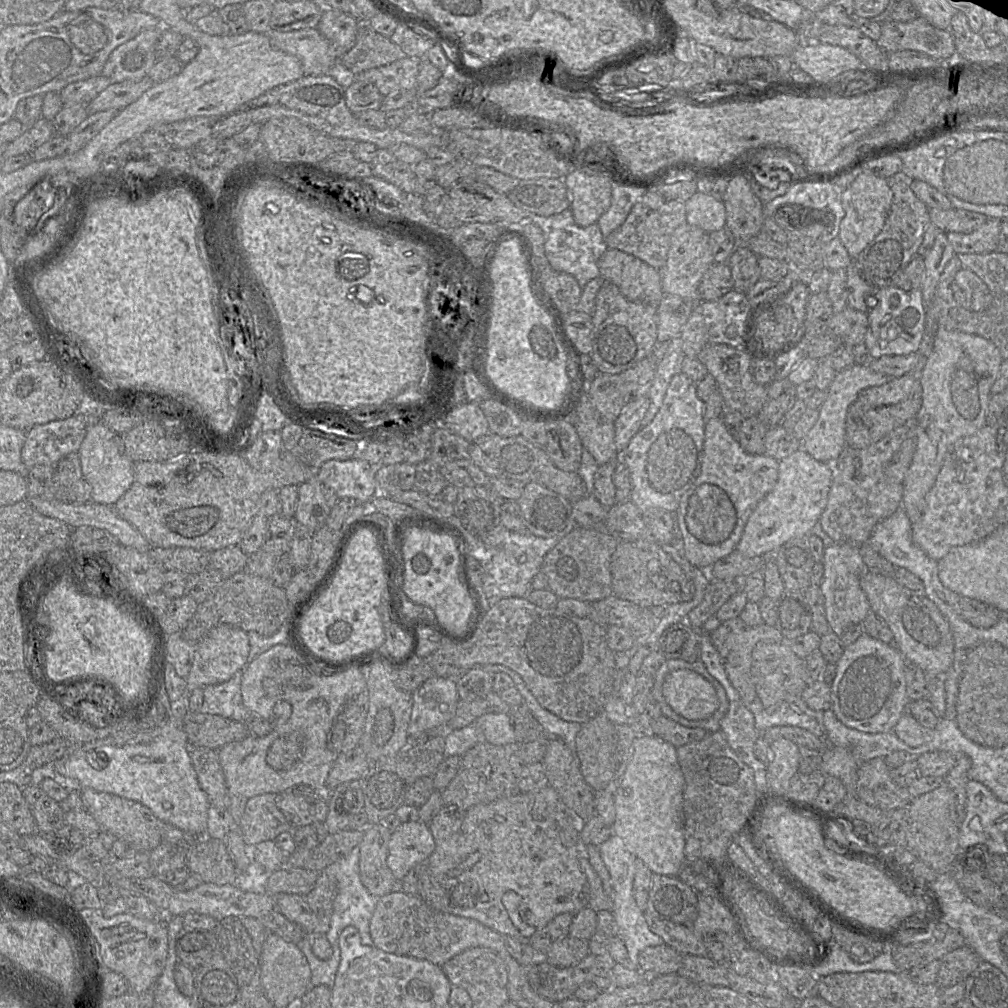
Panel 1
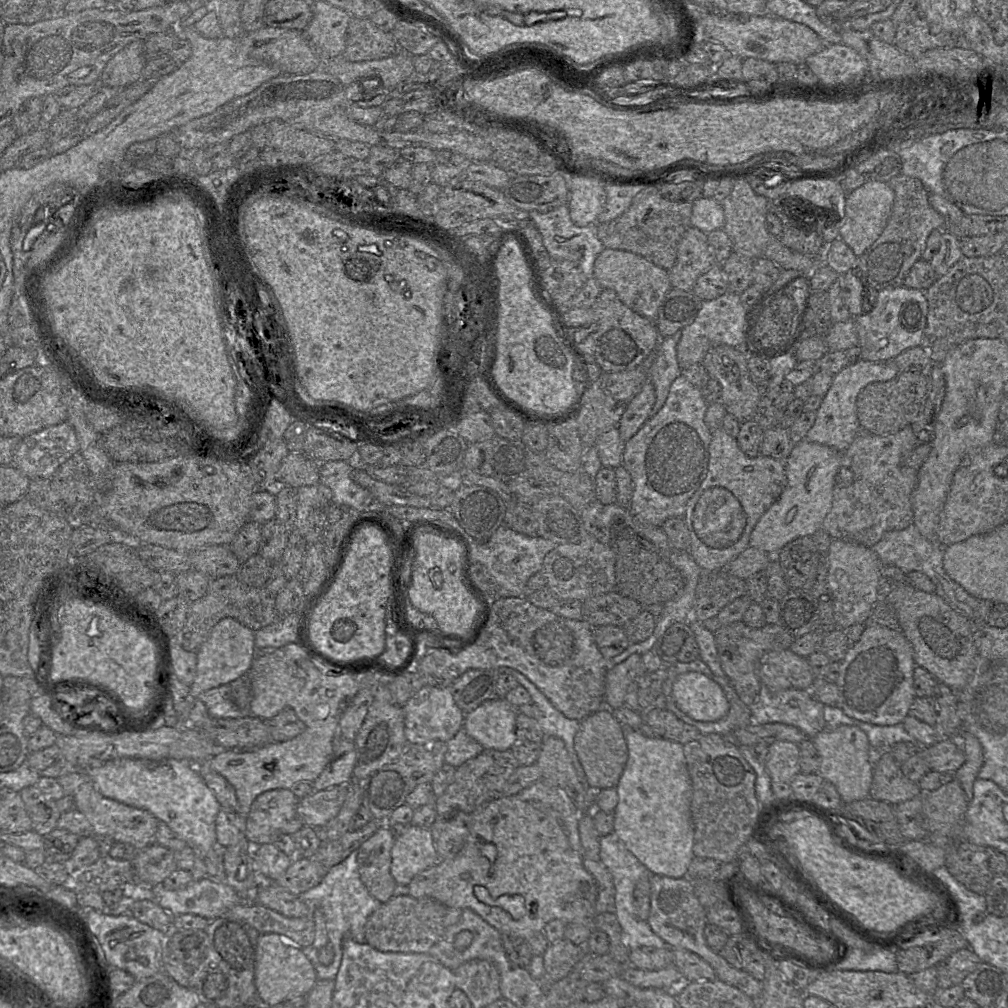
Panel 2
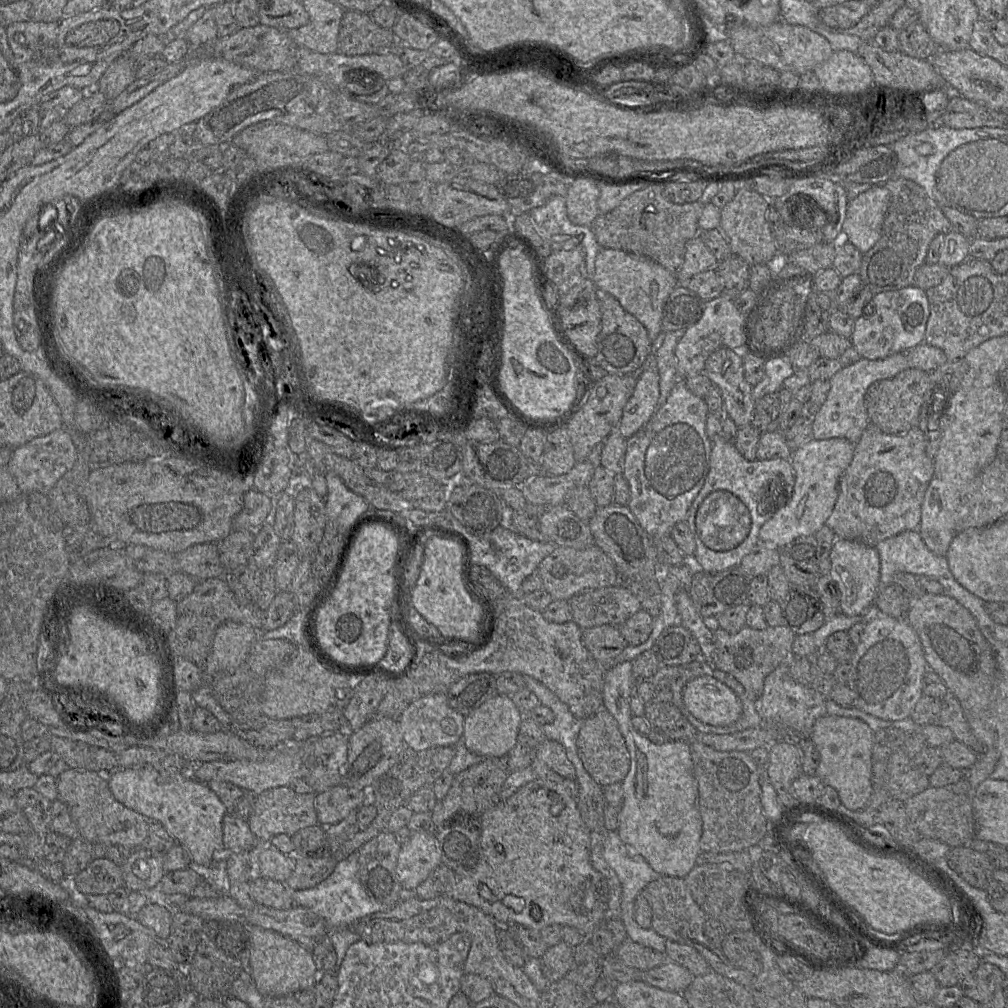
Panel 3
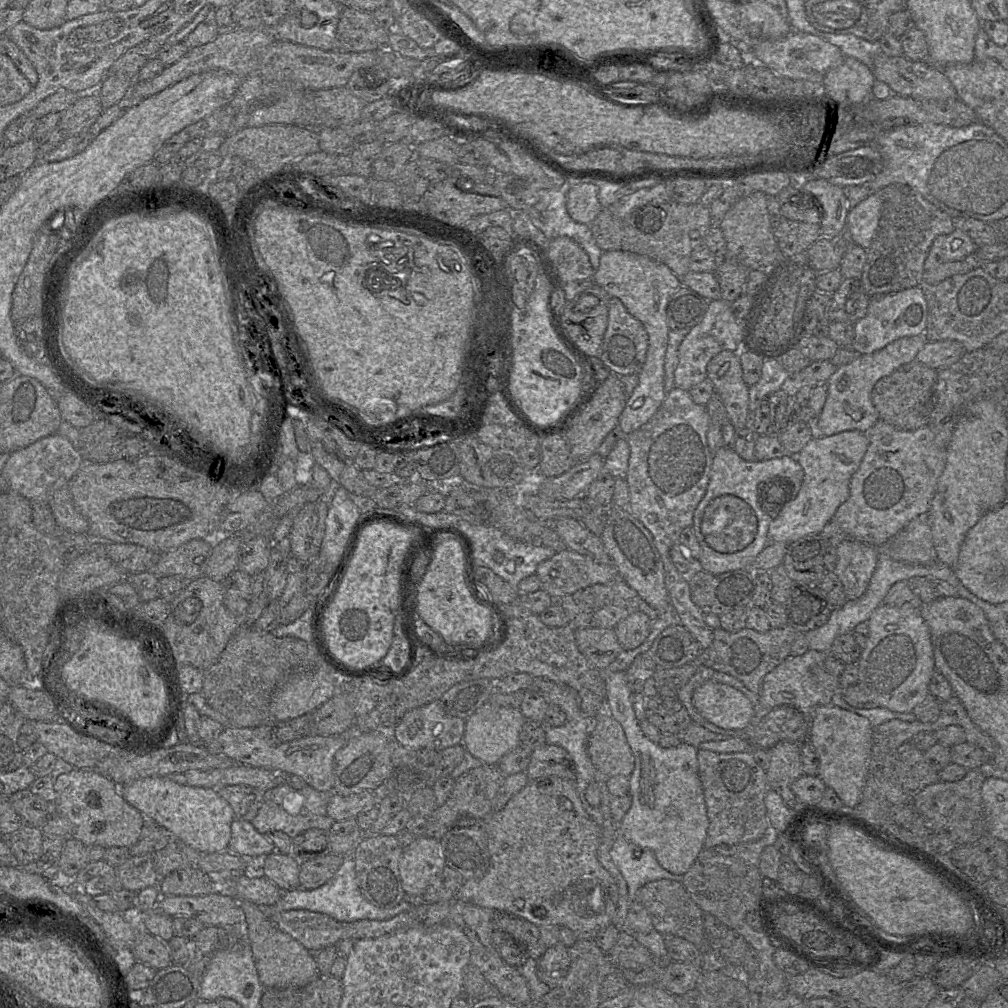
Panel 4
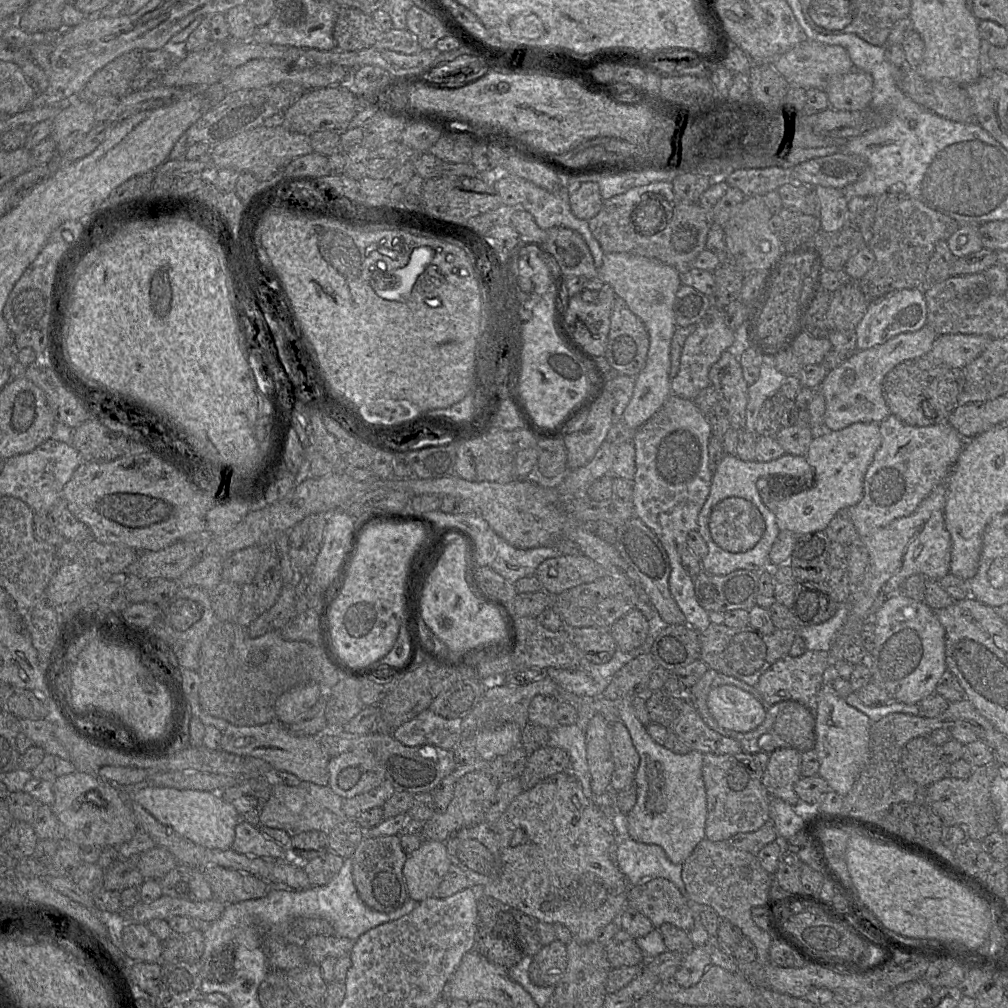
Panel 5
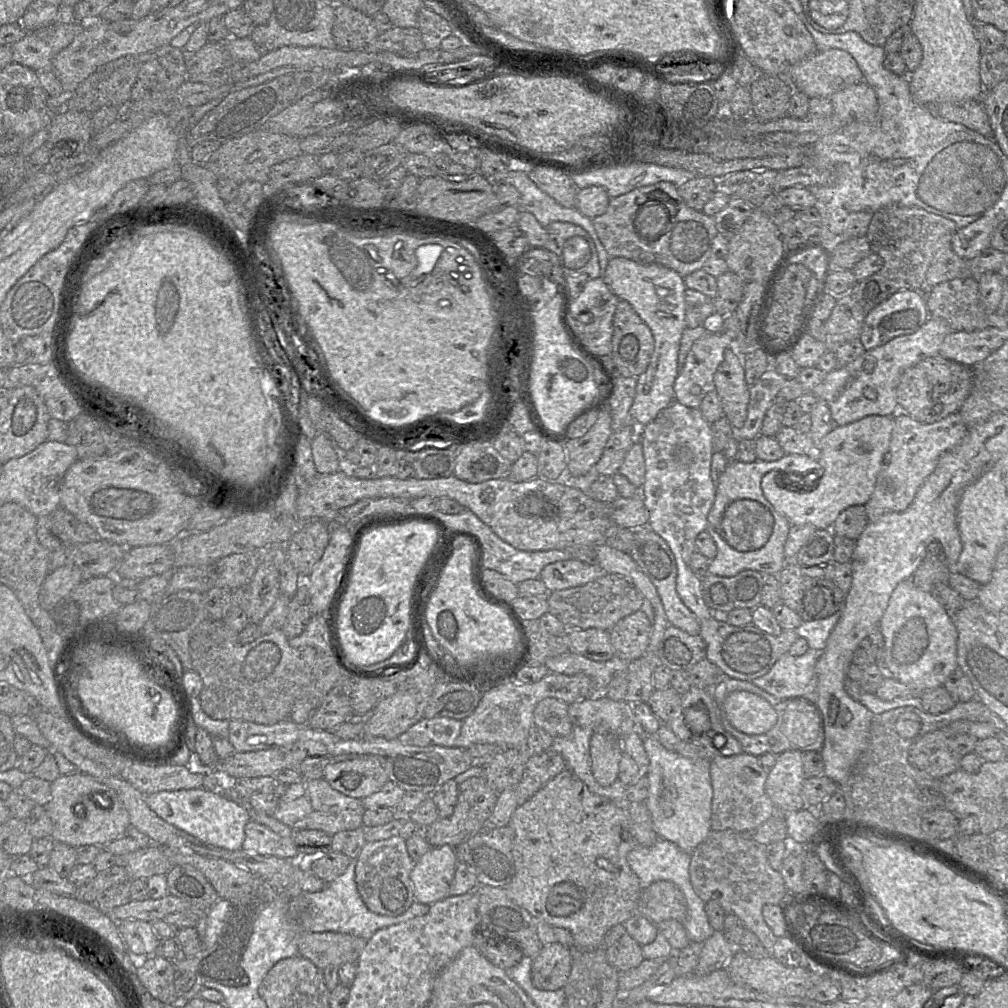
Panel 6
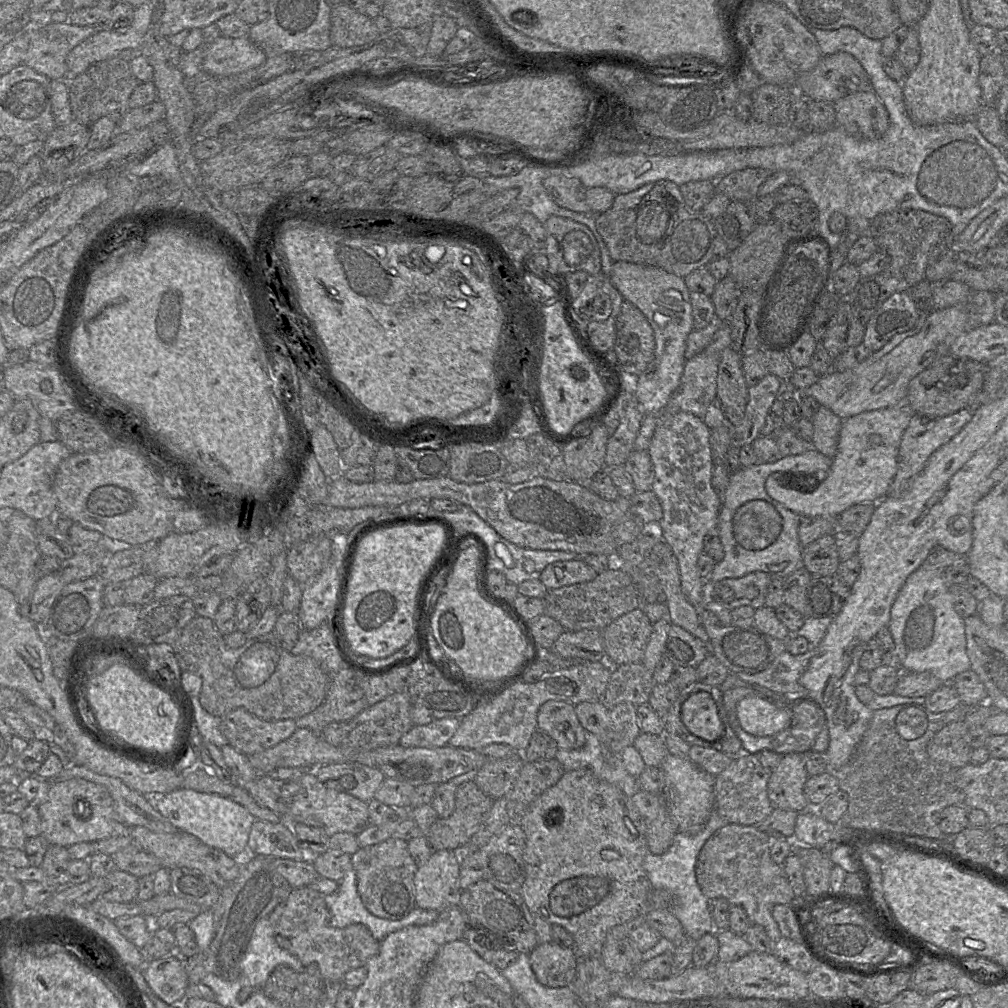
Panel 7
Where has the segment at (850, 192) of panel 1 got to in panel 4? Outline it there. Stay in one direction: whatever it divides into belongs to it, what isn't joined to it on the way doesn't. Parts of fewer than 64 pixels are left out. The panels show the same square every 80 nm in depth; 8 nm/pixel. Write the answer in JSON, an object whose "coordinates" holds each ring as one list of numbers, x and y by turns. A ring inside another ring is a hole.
{"coordinates":[[875,193,848,212,846,231,852,244,868,249,878,227,882,200]]}

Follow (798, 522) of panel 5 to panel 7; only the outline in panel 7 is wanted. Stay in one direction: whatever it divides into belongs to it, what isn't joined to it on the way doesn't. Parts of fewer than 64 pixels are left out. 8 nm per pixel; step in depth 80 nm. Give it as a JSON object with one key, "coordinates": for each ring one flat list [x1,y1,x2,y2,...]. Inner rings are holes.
{"coordinates":[[902,403,894,407,866,411,843,420,838,448,827,476,808,492,796,491,795,479,784,479,792,473,772,473,765,481,765,490,774,500,801,517,838,518,847,508,885,498,897,471,899,446,913,412]]}

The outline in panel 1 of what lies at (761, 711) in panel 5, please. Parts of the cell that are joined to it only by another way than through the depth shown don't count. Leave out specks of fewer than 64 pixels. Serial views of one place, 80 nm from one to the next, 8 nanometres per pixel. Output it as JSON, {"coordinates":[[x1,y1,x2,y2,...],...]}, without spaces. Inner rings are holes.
{"coordinates":[[680,669,669,673,662,693,672,710,687,720,703,720,719,707,714,687,700,674]]}

